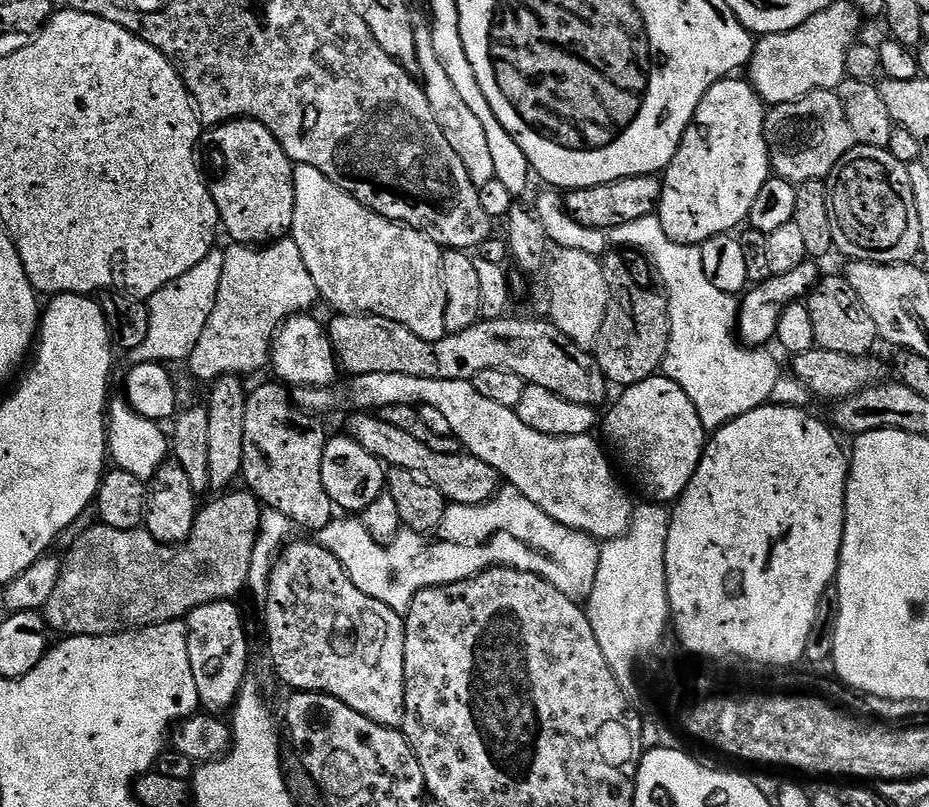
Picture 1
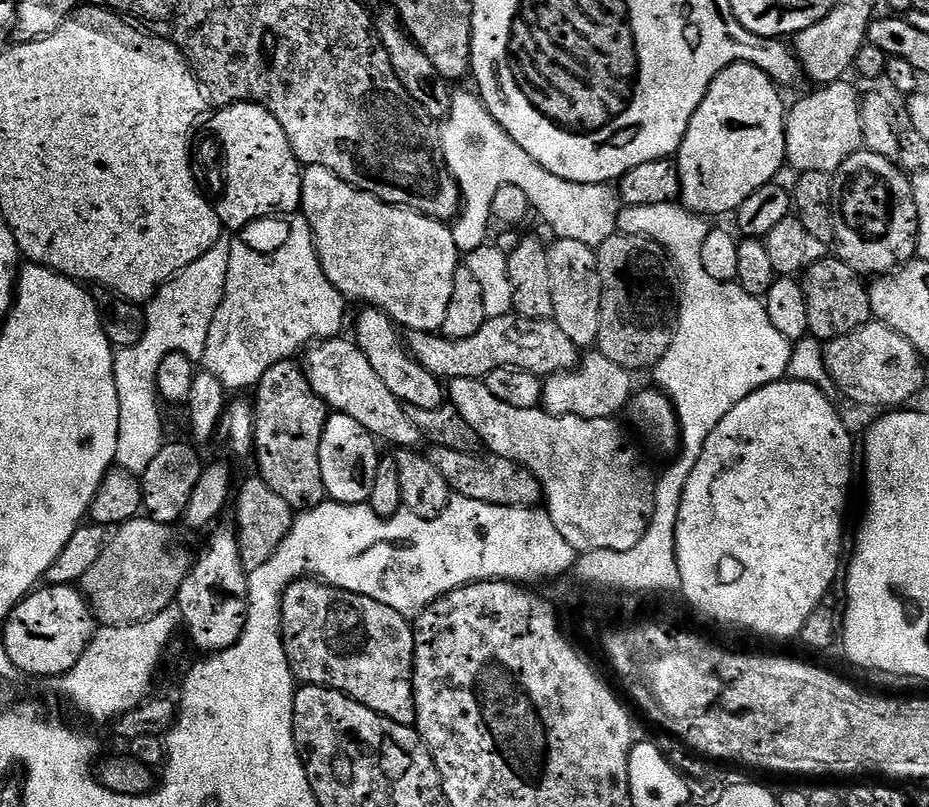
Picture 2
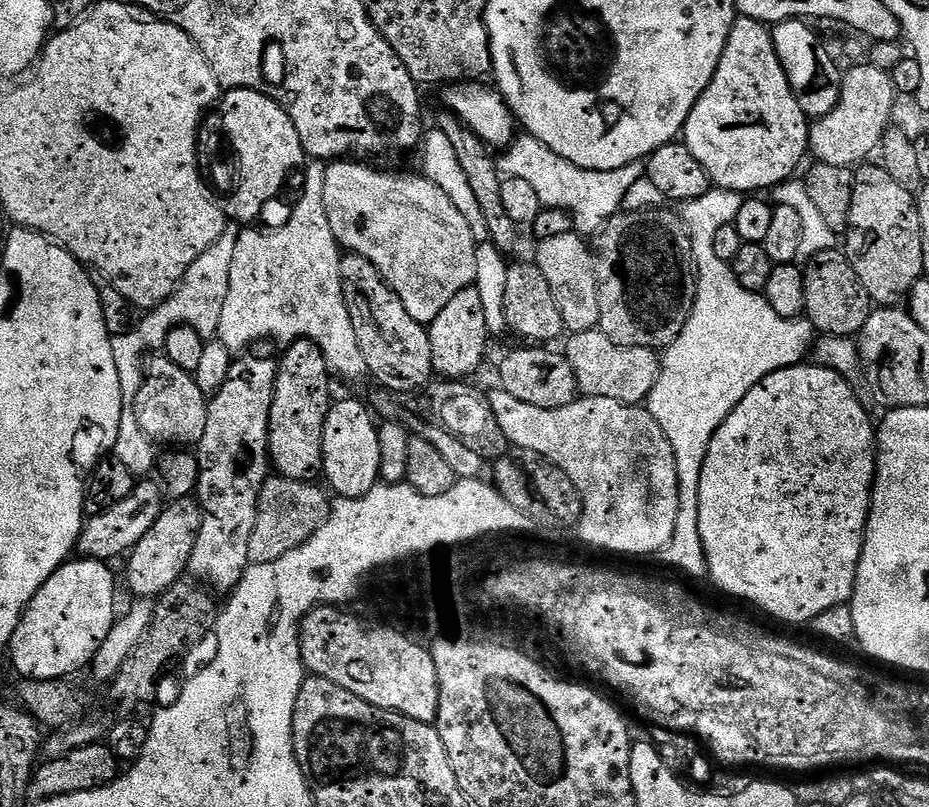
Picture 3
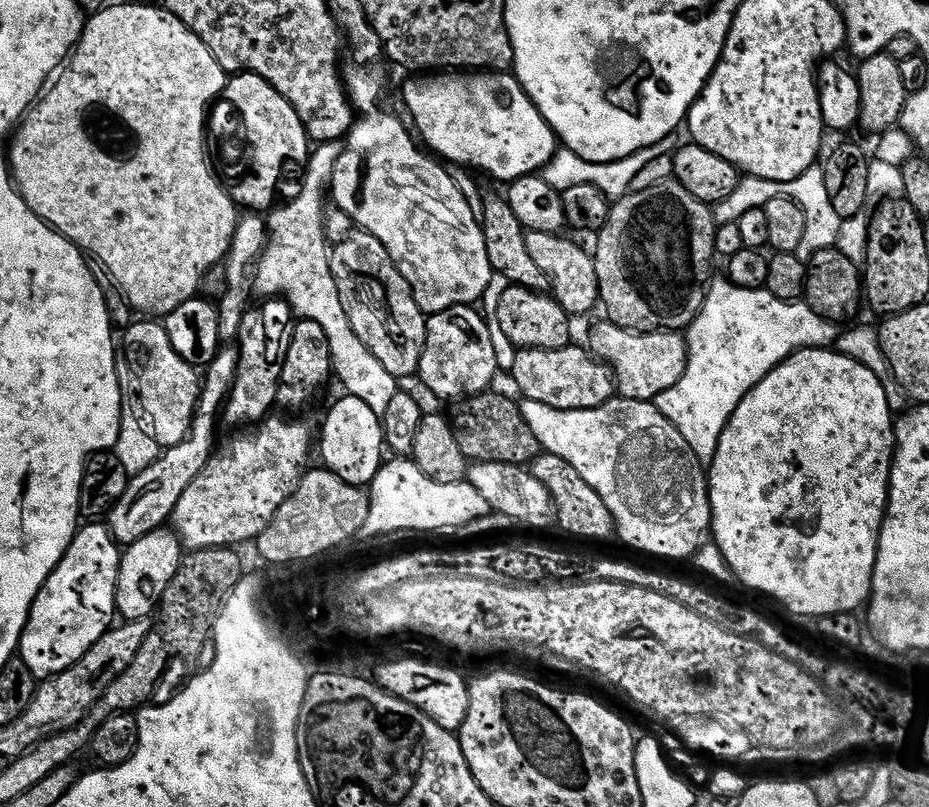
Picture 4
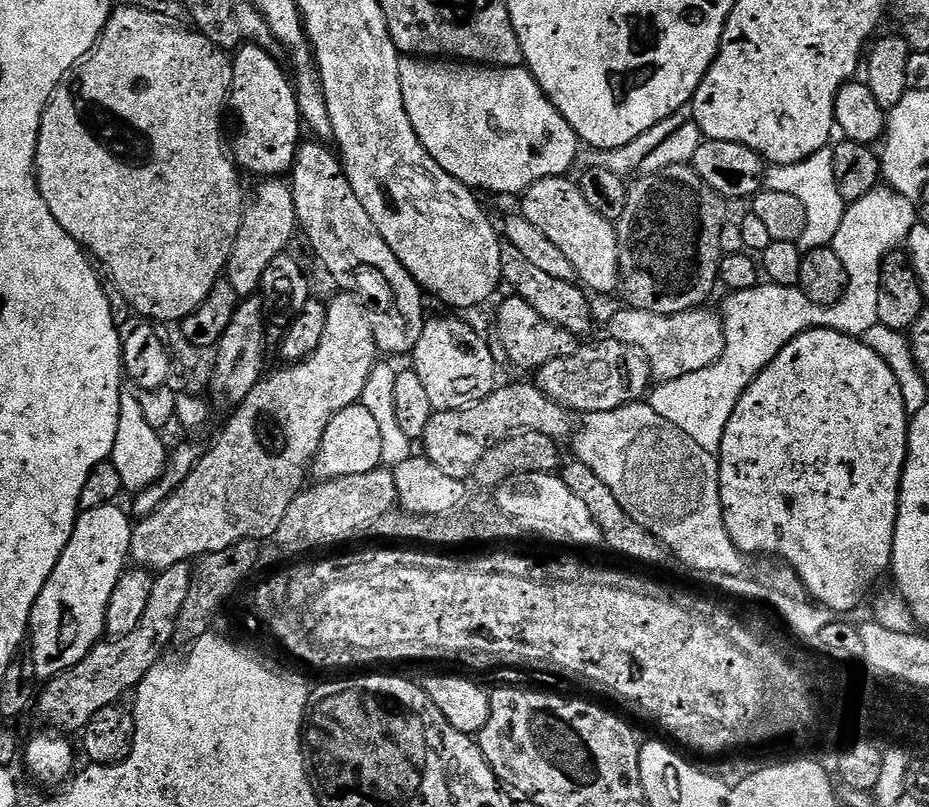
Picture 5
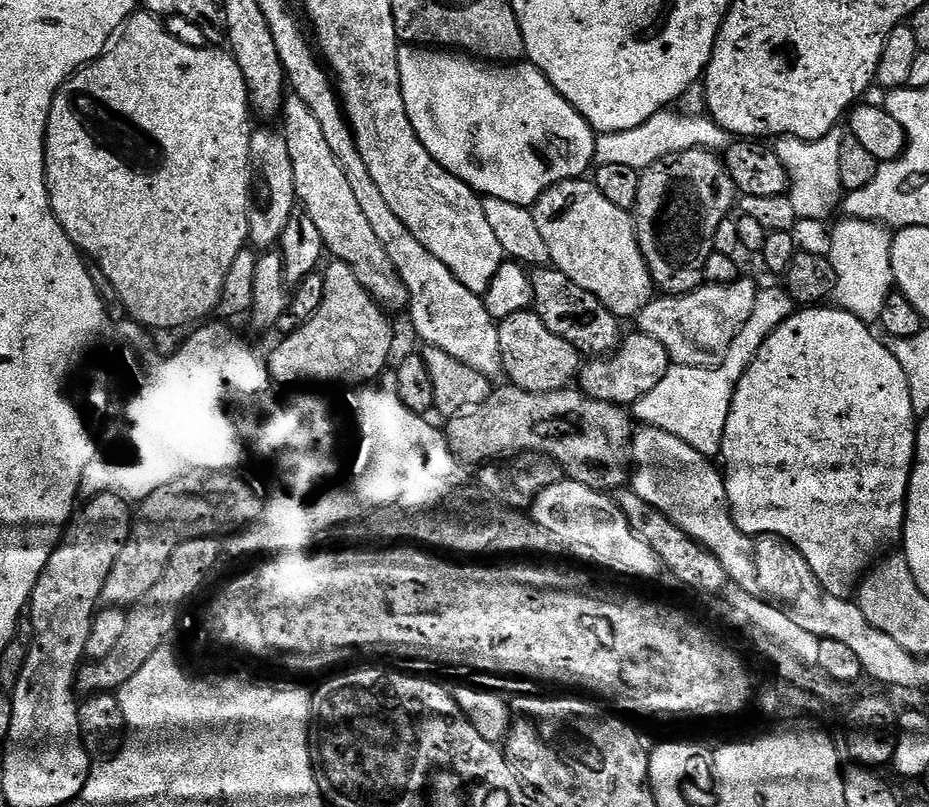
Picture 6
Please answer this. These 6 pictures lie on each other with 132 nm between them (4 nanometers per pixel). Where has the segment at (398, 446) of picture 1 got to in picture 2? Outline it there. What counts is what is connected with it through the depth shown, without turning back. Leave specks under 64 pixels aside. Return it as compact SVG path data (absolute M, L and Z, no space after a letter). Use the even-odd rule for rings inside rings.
M435 446L429 447L426 455L430 462L434 462L434 466L438 466L442 478L446 478L446 482L457 496L507 508L530 508L541 503L542 489L538 478L534 478L530 470L526 470L510 458L491 454L480 456L479 451L459 452Z

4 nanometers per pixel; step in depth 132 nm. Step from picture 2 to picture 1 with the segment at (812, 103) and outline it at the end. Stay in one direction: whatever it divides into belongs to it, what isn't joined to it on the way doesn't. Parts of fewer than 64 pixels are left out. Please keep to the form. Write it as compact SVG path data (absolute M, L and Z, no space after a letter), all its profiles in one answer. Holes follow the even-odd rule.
M835 91L811 92L801 100L775 105L764 117L764 137L771 171L795 185L831 177L840 159L857 147L854 130L846 122L846 110L842 110Z

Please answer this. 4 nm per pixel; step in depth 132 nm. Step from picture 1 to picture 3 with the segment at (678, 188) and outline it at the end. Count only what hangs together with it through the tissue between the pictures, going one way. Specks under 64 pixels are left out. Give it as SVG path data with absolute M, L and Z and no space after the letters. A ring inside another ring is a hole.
M740 16L733 24L722 58L712 80L690 110L684 124L682 142L702 162L709 181L717 188L741 194L760 194L763 188L776 188L796 172L796 167L809 155L808 130L810 117L804 113L800 98L782 70L769 25L748 16Z

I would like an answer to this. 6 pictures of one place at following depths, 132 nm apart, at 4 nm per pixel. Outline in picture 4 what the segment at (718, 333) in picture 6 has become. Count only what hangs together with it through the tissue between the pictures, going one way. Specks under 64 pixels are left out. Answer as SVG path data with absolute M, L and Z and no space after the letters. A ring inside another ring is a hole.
M611 322L603 323L593 326L586 344L597 360L612 369L616 387L623 399L655 401L658 394L670 390L670 386L674 386L678 378L682 378L688 365L688 342L680 332L631 332Z

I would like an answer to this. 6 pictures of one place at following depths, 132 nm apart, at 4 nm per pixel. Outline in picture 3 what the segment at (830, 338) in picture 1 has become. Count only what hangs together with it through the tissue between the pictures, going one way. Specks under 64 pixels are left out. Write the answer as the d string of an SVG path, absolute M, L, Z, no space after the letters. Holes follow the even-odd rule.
M828 248L820 252L809 264L803 265L806 282L806 318L817 333L825 336L855 337L866 326L874 305L866 286L854 274L854 266L850 266L848 253L843 250Z

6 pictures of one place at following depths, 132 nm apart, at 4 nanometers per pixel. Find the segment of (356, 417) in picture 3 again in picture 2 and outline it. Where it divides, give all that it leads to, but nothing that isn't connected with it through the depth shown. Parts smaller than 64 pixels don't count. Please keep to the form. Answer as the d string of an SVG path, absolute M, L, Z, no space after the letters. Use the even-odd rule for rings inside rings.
M332 412L326 426L322 430L320 443L320 465L322 466L322 482L327 499L337 504L367 504L370 490L374 487L374 478L378 470L378 462L382 455L375 436L371 436L362 426L362 422L354 422L341 412Z

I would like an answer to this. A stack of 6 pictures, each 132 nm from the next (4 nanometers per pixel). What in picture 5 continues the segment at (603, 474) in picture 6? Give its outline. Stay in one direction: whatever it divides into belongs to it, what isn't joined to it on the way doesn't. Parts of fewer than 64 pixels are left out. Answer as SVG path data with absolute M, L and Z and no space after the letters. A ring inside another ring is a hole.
M535 383L508 384L505 388L497 387L486 399L479 400L468 408L433 411L424 431L422 452L426 459L438 466L438 470L442 470L442 474L467 481L474 466L478 466L478 458L482 458L482 454L486 454L486 450L493 444L521 432L541 432L554 441L564 442L574 432L571 419L573 417L568 409L558 402L548 400Z

